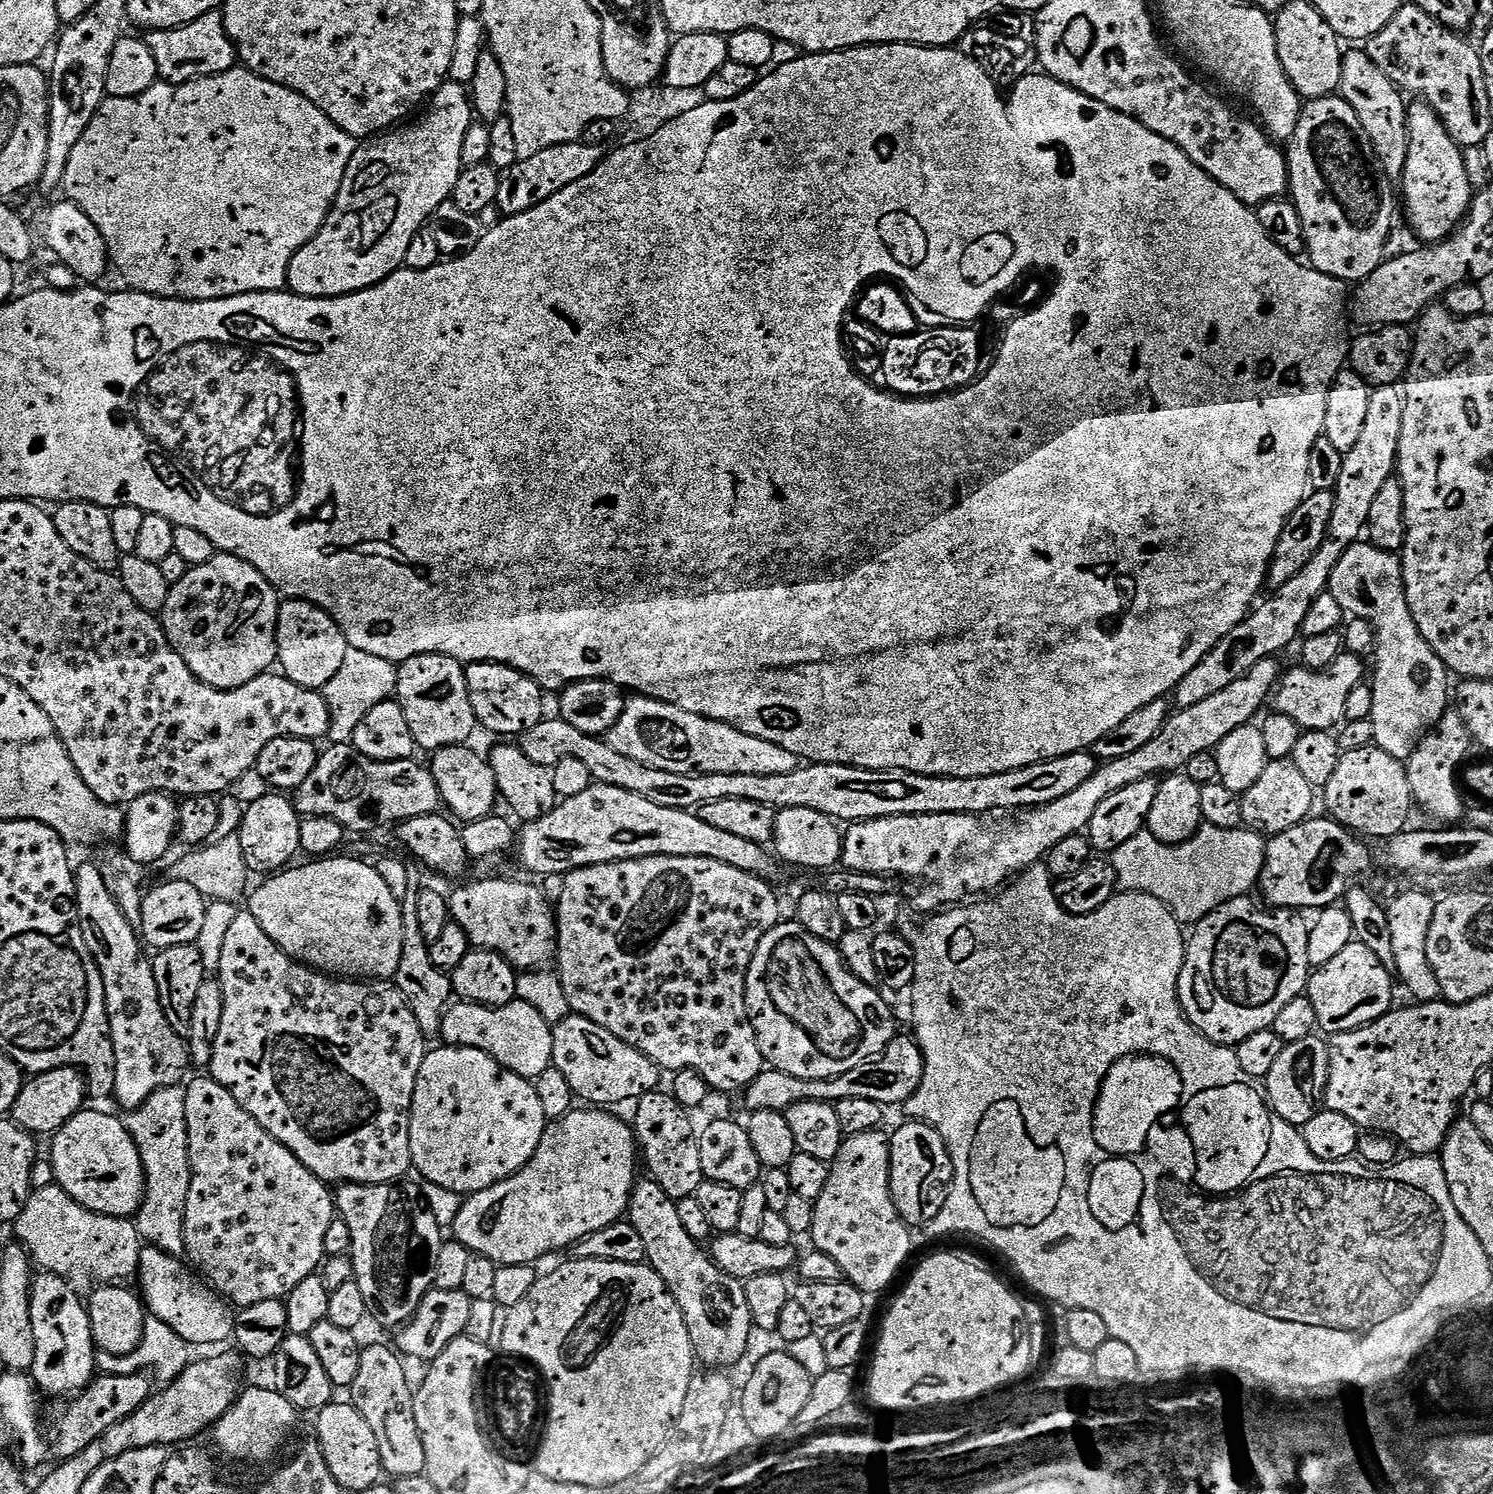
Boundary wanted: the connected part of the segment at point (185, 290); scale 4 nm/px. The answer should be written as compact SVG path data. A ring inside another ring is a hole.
M243 66L232 68L228 72L223 72L220 76L207 76L201 80L191 80L189 84L170 84L167 82L157 82L150 90L146 90L141 96L131 96L130 98L118 98L117 96L105 99L104 105L101 106L99 114L90 122L86 134L74 146L70 154L70 162L66 166L66 174L62 185L67 199L73 200L79 208L86 214L90 214L90 220L102 230L102 238L106 238L106 246L110 253L111 263L118 271L124 275L124 280L129 289L133 292L145 292L151 296L161 296L167 300L221 300L231 296L241 296L247 292L278 292L281 291L288 283L288 267L294 258L294 254L306 242L310 242L320 232L320 227L324 225L324 219L327 218L332 204L336 200L338 190L342 186L342 178L346 174L346 166L350 166L350 158L356 152L358 147L357 141L350 134L346 134L329 116L322 114L314 102L310 102L302 94L292 91L284 84L275 84L258 74L248 71Z

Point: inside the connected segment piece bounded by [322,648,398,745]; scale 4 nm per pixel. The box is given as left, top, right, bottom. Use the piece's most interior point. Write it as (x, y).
(363, 681)

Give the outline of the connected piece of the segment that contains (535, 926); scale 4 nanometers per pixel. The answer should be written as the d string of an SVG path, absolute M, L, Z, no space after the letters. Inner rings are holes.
M476 880L473 884L464 884L456 893L451 893L448 896L448 914L451 923L462 926L462 930L472 948L484 948L488 952L496 952L512 963L513 968L517 970L544 970L553 963L556 954L556 914L553 905L548 903L541 889L535 883L534 885L527 884L524 880Z

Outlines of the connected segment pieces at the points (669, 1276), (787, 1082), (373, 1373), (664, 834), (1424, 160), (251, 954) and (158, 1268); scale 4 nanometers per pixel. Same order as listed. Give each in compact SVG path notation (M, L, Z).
M640 1178L636 1181L636 1186L632 1190L632 1200L628 1204L626 1213L627 1223L638 1230L638 1238L642 1238L644 1255L647 1263L666 1282L670 1294L678 1302L682 1310L682 1318L686 1322L686 1330L690 1334L692 1350L697 1361L704 1363L703 1367L708 1370L731 1370L746 1352L746 1344L749 1341L753 1330L753 1322L750 1318L750 1306L746 1306L746 1294L743 1283L735 1280L730 1274L713 1262L711 1255L704 1252L701 1245L682 1227L682 1222L678 1215L678 1206L675 1200L658 1186L658 1182L651 1178Z
M898 1034L888 1043L888 1047L874 1060L832 1080L803 1080L785 1072L765 1070L743 1093L744 1104L749 1113L774 1110L787 1113L790 1106L803 1100L822 1100L837 1102L842 1099L865 1099L883 1106L889 1104L907 1105L908 1099L916 1093L924 1073L924 1051L916 1045L911 1035Z
M372 1344L361 1351L358 1378L354 1378L352 1383L350 1402L370 1425L370 1431L378 1442L381 1469L387 1475L389 1472L389 1477L425 1474L426 1450L422 1450L418 1422L414 1422L414 1388L408 1385L408 1372L403 1364L405 1361L389 1348L384 1344Z
M593 782L582 794L563 797L546 818L527 821L519 829L515 855L520 855L520 864L536 878L546 875L565 875L575 868L585 868L595 864L609 864L619 860L637 860L651 856L674 858L710 858L714 862L722 862L726 866L734 866L734 870L742 870L746 874L760 876L769 882L776 882L780 876L781 865L777 857L763 844L755 844L746 838L730 834L726 830L717 830L710 822L702 822L702 818L692 810L670 810L666 806L658 806L639 794L630 794L630 790L618 790L618 786L606 786Z
M1412 102L1407 105L1408 110L1408 153L1406 154L1406 166L1402 183L1404 183L1404 196L1402 200L1402 212L1408 215L1408 224L1416 231L1420 242L1439 242L1448 239L1460 226L1460 221L1468 213L1468 207L1472 205L1474 185L1468 177L1468 171L1464 165L1464 152L1460 145L1450 138L1446 126L1438 118L1438 114L1428 104Z
M248 910L237 911L234 923L230 925L230 931L226 933L226 939L222 945L222 962L218 969L218 979L222 986L222 998L224 1005L222 1006L222 1026L218 1030L218 1039L214 1041L214 1054L210 1065L210 1075L212 1079L217 1080L222 1086L226 1086L226 1090L230 1090L230 1094L234 1094L234 1098L238 1102L238 1106L242 1106L242 1110L246 1110L246 1114L250 1114L250 1118L254 1118L254 1122L258 1122L258 1126L262 1126L262 1130L266 1130L266 1134L270 1134L278 1142L282 1142L282 1146L286 1146L290 1150L290 1154L294 1154L294 1158L298 1158L298 1162L302 1162L302 1166L306 1166L306 1170L310 1170L319 1180L323 1180L329 1186L339 1186L346 1184L391 1184L400 1182L408 1175L408 1169L413 1167L411 1150L410 1150L410 1118L412 1117L412 1099L414 1098L414 1086L418 1082L418 1070L422 1070L422 1062L426 1055L426 1037L424 1032L418 1026L418 1018L414 1018L414 1014L410 1010L410 1006L406 1002L406 998L388 982L357 982L355 979L333 978L331 975L325 975L320 971L315 971L302 963L297 963L291 957L287 956L283 950L279 948L262 930L262 926L258 924L257 918L254 918Z
M145 1247L140 1258L139 1280L147 1311L189 1344L220 1344L233 1339L233 1309L183 1259L160 1248Z

